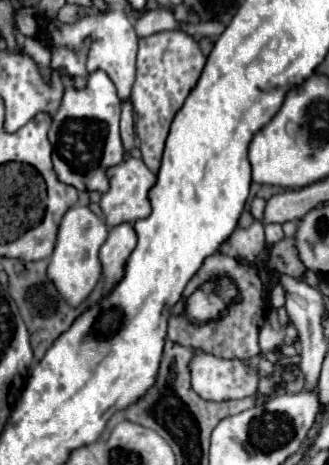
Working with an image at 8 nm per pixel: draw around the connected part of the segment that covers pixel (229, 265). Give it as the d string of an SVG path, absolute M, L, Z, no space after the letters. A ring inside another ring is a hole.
M216 252L214 256L206 258L202 268L194 274L194 278L188 282L186 290L184 290L184 302L200 288L204 286L206 282L210 282L210 276L226 276L230 278L238 290L240 290L240 296L238 300L234 300L226 312L220 314L218 320L208 320L204 324L196 324L196 322L190 322L186 318L184 312L180 314L174 314L168 322L168 338L184 348L202 348L202 350L210 350L212 354L216 356L222 356L222 358L244 358L244 360L252 360L260 354L260 346L258 346L258 334L260 334L260 328L262 328L262 322L264 322L264 316L268 312L268 298L264 298L264 292L266 288L262 286L262 276L260 276L260 270L254 266L254 264L248 264L244 260L238 260L238 258L232 258L232 256L226 256L222 252Z

